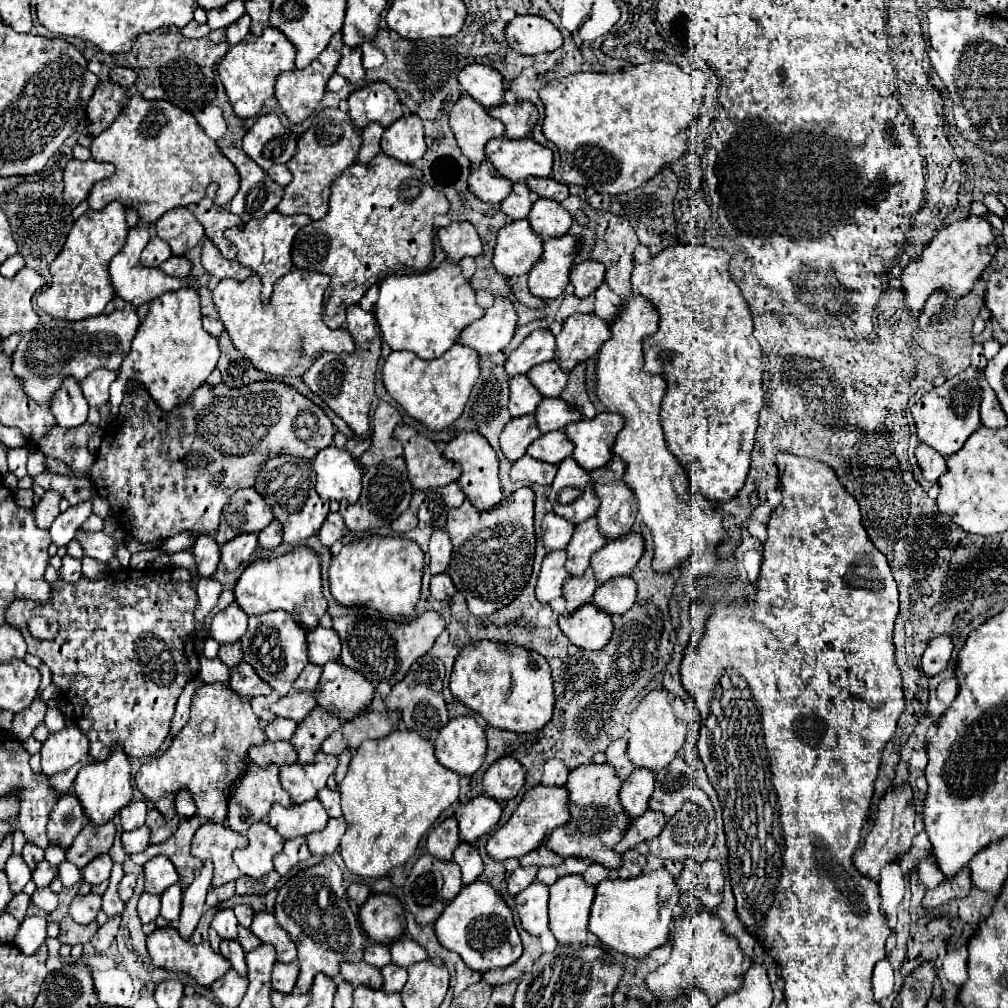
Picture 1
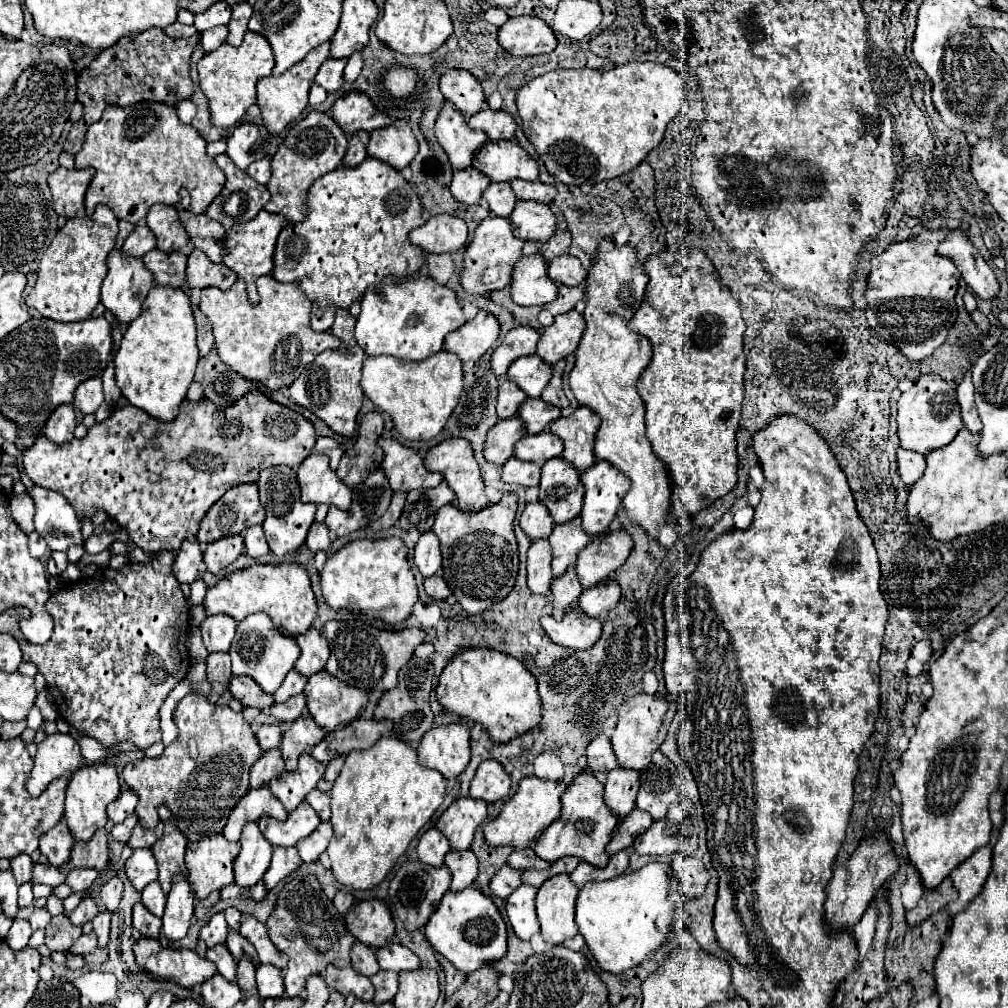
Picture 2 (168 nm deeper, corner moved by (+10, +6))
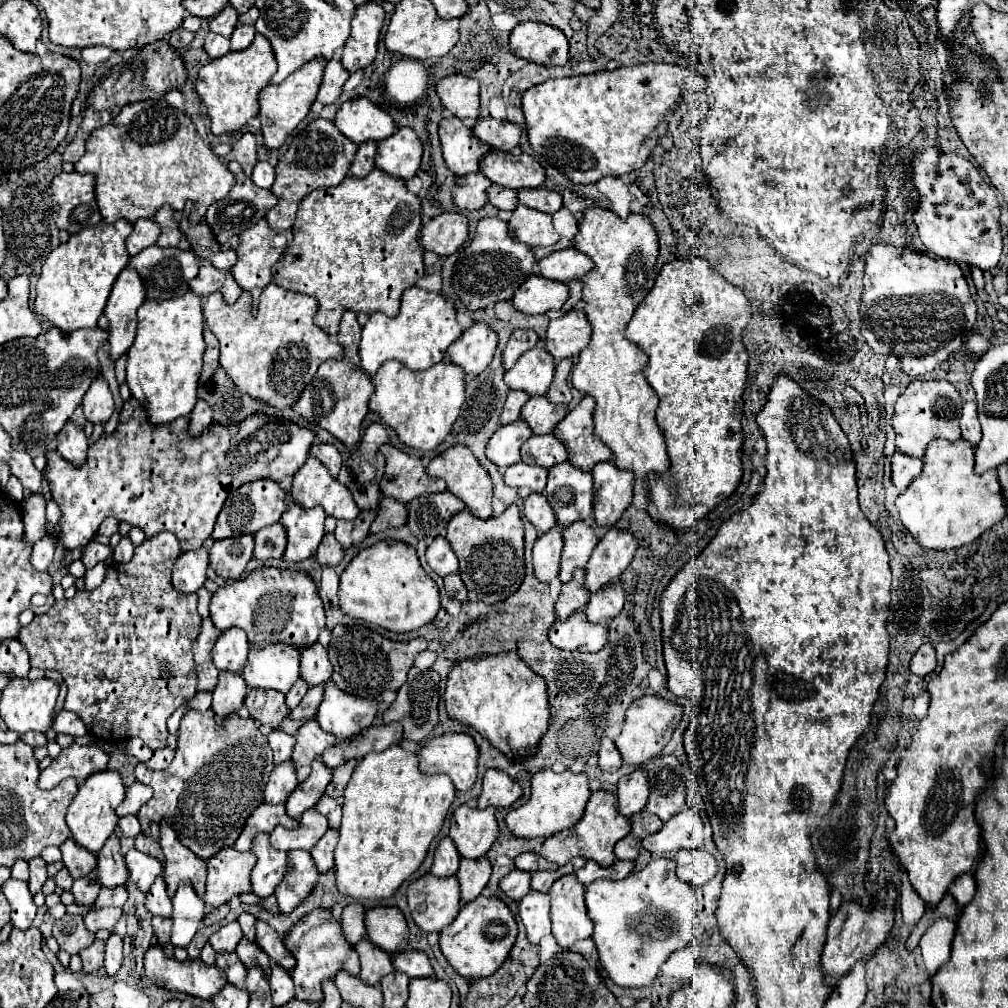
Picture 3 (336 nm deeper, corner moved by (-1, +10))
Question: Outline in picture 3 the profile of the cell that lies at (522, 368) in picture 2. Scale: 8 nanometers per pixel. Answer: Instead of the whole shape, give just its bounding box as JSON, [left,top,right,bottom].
[504,347,554,395]

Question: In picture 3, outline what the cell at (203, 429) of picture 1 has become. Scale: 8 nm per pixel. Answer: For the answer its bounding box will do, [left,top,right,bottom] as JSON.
[44,397,316,551]

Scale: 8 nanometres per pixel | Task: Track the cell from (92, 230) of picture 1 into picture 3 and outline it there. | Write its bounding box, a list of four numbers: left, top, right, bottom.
[36,219,132,331]

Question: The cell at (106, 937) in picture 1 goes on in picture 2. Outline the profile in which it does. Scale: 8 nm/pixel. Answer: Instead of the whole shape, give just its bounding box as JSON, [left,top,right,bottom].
[69,933,97,955]

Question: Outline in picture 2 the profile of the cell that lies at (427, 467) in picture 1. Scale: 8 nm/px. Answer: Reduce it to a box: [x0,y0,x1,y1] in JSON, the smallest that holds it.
[377,439,443,493]

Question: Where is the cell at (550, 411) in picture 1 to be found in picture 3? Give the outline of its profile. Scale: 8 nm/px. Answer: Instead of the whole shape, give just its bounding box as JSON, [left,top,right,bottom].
[520,395,568,435]

